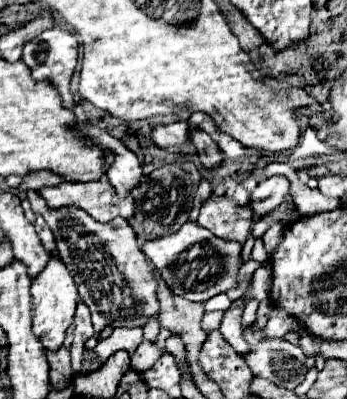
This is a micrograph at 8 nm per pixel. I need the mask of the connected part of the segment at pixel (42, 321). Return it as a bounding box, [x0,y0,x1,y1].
[32,255,78,351]

